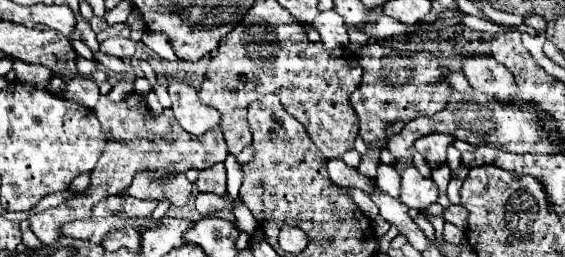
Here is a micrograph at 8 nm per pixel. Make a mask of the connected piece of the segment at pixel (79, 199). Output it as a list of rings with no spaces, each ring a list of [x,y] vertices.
[[[136,93],[126,95],[118,103],[102,95],[94,107],[94,113],[102,123],[102,131],[108,133],[106,151],[98,159],[98,165],[92,171],[92,179],[86,191],[76,193],[72,201],[46,210],[56,221],[60,221],[61,225],[74,219],[90,217],[92,207],[110,195],[124,195],[126,189],[132,185],[136,173],[148,171],[154,173],[158,179],[164,179],[186,173],[188,169],[208,169],[218,161],[226,161],[228,157],[226,141],[222,137],[220,127],[210,129],[200,137],[190,135],[178,125],[170,109],[164,109],[160,115],[156,115],[146,105],[146,99]]]

